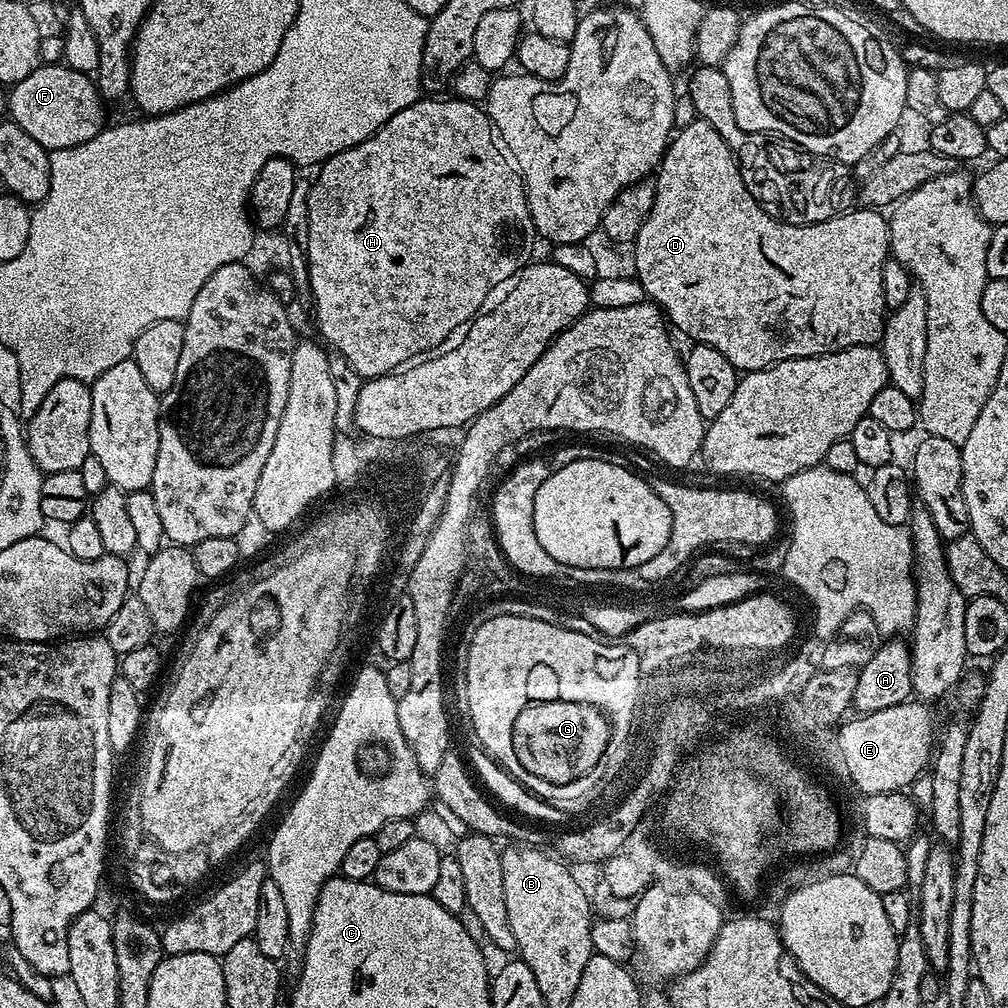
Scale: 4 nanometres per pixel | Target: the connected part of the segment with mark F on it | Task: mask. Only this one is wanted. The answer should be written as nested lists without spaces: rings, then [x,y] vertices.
[[[64,62],[41,63],[26,78],[11,85],[8,112],[10,119],[44,148],[69,148],[90,142],[106,126],[104,104],[100,100],[102,93],[89,73],[69,68]]]

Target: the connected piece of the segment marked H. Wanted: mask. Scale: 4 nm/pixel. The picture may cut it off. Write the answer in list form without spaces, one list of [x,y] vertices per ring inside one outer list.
[[[421,98],[406,106],[406,110],[398,110],[398,114],[394,114],[394,118],[390,118],[390,122],[382,125],[373,136],[366,138],[366,142],[350,150],[342,150],[342,154],[334,154],[334,158],[325,160],[319,165],[317,172],[320,173],[311,181],[308,264],[316,328],[320,331],[319,339],[335,355],[343,356],[344,361],[350,362],[352,371],[361,378],[385,376],[387,372],[403,369],[409,362],[439,349],[439,344],[455,328],[463,329],[485,307],[483,304],[487,302],[488,295],[499,284],[507,285],[533,259],[532,243],[537,243],[538,240],[536,228],[530,218],[524,180],[516,171],[515,164],[506,155],[487,111],[479,103],[471,100],[428,99],[432,100]]]

